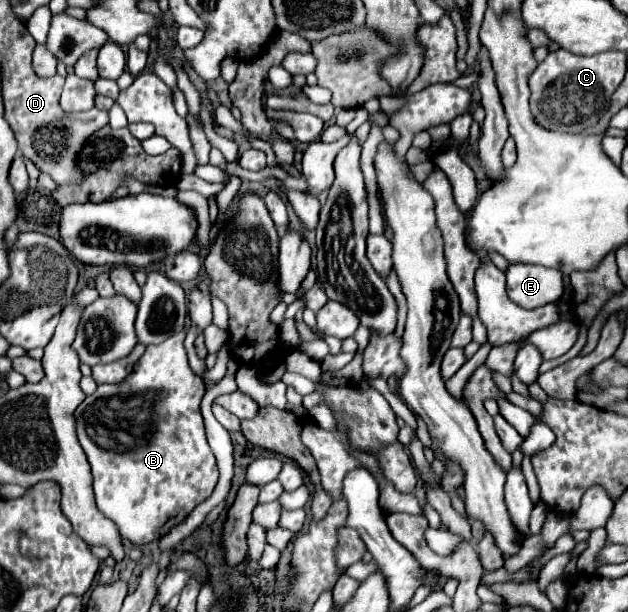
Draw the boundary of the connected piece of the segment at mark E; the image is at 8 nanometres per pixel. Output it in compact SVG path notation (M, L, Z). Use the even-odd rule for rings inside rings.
M509 263L505 275L509 299L523 309L537 309L555 303L563 295L563 275L557 269Z

